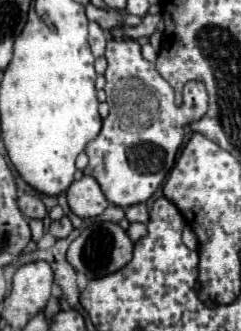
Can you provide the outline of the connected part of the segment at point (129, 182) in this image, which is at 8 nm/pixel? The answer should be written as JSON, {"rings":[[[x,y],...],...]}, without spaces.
{"rings":[[[111,38],[107,42],[105,58],[109,62],[109,66],[105,70],[105,78],[107,78],[105,92],[107,92],[107,102],[109,102],[111,110],[109,110],[109,116],[103,120],[103,128],[101,128],[99,136],[95,140],[91,140],[85,148],[85,152],[89,156],[85,174],[93,176],[97,180],[97,184],[101,186],[101,190],[109,202],[113,202],[119,208],[127,208],[133,204],[147,202],[155,194],[155,190],[165,182],[165,178],[169,176],[169,172],[177,160],[179,148],[185,140],[185,126],[189,126],[193,120],[203,118],[203,114],[207,112],[207,92],[205,92],[203,82],[190,81],[183,89],[182,105],[177,106],[173,102],[171,84],[165,82],[161,78],[161,74],[155,70],[155,66],[141,56],[141,46],[137,40]]]}

